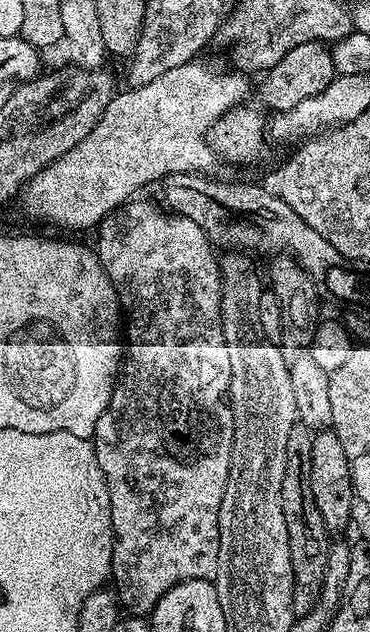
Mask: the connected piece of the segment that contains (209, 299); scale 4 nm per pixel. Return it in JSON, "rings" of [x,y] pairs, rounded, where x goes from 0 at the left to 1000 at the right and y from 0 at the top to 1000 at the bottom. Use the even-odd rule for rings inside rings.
{"rings":[[[357,315],[343,323],[308,331],[262,358],[268,415],[316,460],[322,486],[338,503],[338,557],[327,573],[327,589],[311,606],[311,617],[300,620],[300,630],[273,663],[262,663],[251,703],[262,733],[273,739],[273,752],[295,771],[295,802],[305,815],[311,870],[300,886],[297,918],[305,921],[305,932],[319,943],[324,959],[354,973],[405,972],[435,948],[435,941],[446,941],[446,935],[478,929],[478,922],[578,921],[586,903],[586,878],[592,877],[592,810],[597,809],[597,790],[608,783],[608,764],[619,758],[619,726],[630,720],[630,682],[635,680],[624,636],[614,627],[624,606],[624,589],[619,587],[619,549],[608,549],[608,530],[597,511],[603,429],[595,408],[554,372],[554,366],[543,366],[543,359],[532,359],[532,353],[522,353],[522,347],[486,343],[484,339],[432,328],[416,316],[411,316],[414,320],[376,316]]]}

